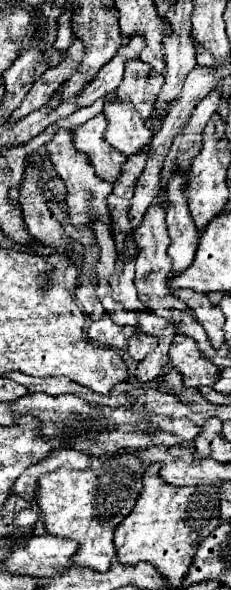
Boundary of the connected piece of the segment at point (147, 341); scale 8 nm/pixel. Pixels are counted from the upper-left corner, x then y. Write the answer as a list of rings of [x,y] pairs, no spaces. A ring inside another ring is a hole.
[[[134,333],[130,337],[130,343],[128,343],[128,353],[130,355],[140,355],[140,357],[136,357],[140,361],[140,359],[144,359],[144,355],[148,355],[157,346],[157,343],[158,340],[154,335]]]

